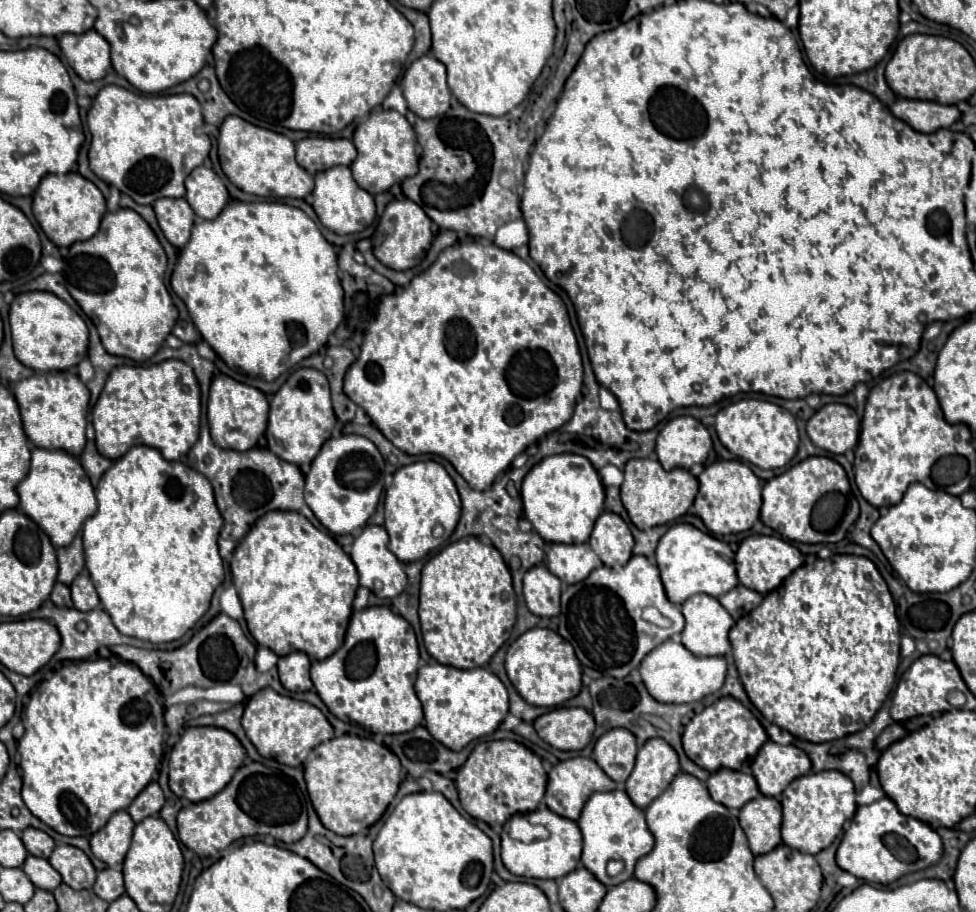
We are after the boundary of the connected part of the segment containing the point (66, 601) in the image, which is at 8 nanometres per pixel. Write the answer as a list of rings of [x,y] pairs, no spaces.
[[[55,583],[53,591],[51,591],[51,601],[57,605],[57,607],[71,607],[71,593],[69,593],[69,587],[63,585],[63,583]]]

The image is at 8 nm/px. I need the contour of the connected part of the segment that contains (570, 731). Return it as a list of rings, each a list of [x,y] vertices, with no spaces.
[[[563,707],[541,715],[533,727],[551,747],[561,751],[581,751],[593,737],[595,719],[583,707]]]

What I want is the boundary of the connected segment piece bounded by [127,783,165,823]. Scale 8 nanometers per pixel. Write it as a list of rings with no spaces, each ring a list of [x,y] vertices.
[[[149,783],[139,795],[137,799],[131,803],[131,807],[127,809],[129,815],[133,817],[135,823],[143,821],[145,817],[151,817],[151,815],[159,815],[161,807],[165,803],[165,797],[163,797],[163,791],[157,783]]]

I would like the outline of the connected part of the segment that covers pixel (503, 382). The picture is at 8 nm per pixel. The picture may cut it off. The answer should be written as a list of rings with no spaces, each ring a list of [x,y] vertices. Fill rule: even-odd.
[[[457,243],[453,247],[447,247],[439,253],[437,261],[423,273],[419,273],[407,287],[403,287],[397,293],[381,297],[377,319],[369,325],[361,355],[357,361],[349,367],[349,373],[345,375],[345,395],[359,407],[365,409],[373,425],[403,453],[407,455],[425,455],[433,453],[443,459],[447,459],[457,473],[469,483],[471,489],[483,491],[487,489],[495,477],[511,467],[511,461],[523,453],[531,443],[535,443],[539,437],[543,437],[549,431],[559,429],[563,423],[567,423],[573,415],[573,407],[577,401],[577,395],[581,393],[583,385],[583,367],[581,367],[581,355],[577,347],[577,339],[573,333],[573,327],[567,317],[567,309],[563,301],[543,283],[543,279],[515,253],[505,251],[493,243]]]

